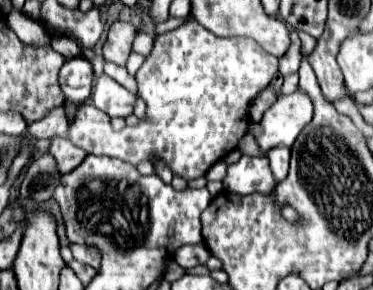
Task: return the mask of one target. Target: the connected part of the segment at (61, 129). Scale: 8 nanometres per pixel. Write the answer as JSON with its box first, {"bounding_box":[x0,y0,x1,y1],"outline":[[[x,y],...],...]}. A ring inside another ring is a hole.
{"bounding_box":[28,107,68,139],"outline":[[[64,107],[50,111],[48,117],[28,125],[28,133],[36,135],[36,139],[52,139],[52,137],[66,137],[68,135],[68,121],[64,115]]]}

